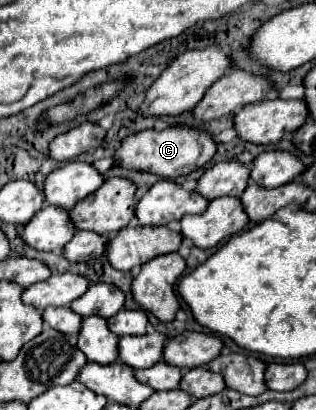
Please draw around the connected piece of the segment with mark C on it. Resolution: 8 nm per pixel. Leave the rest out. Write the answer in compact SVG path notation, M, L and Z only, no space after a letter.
M169 126L165 130L151 128L127 136L115 154L115 162L129 170L151 172L161 178L175 180L209 164L215 152L217 152L217 142L213 140L211 132L199 128L187 128L187 126Z

